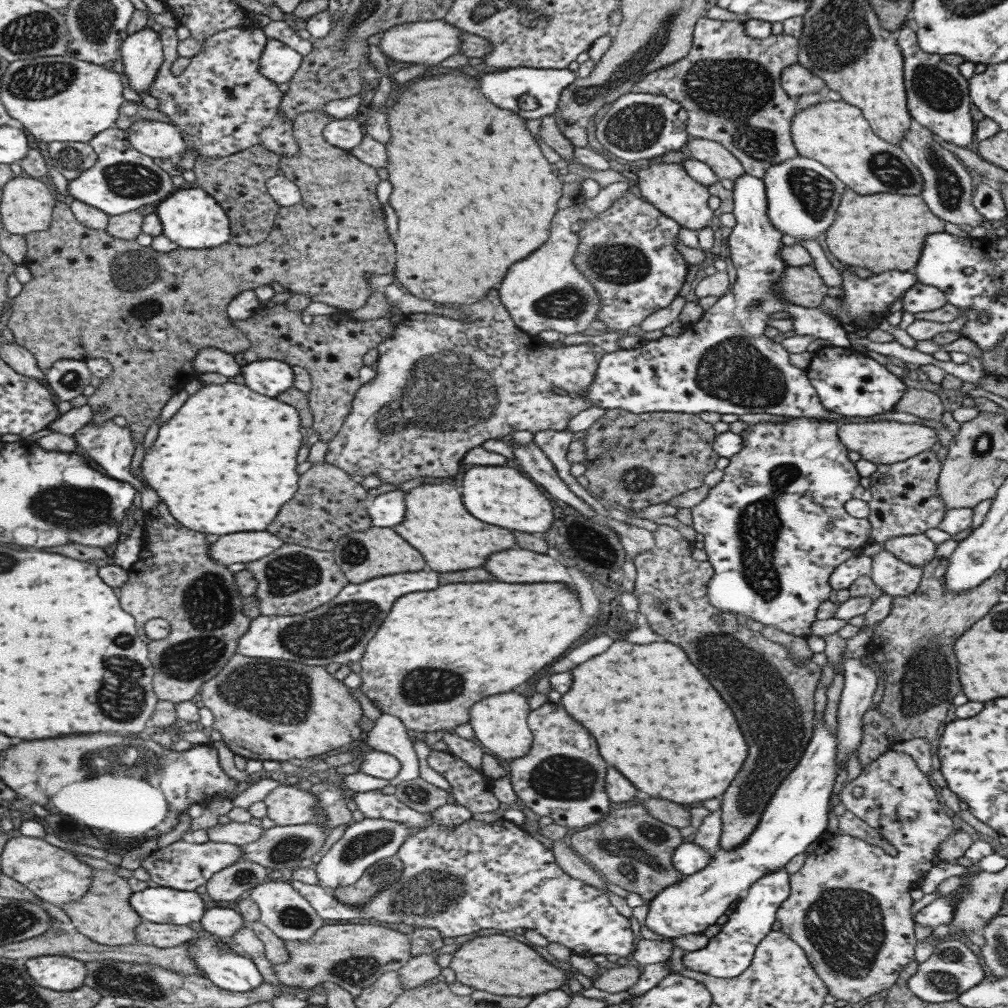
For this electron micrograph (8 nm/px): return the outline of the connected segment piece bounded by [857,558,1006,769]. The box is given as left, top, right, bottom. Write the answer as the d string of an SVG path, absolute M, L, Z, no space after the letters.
M934 558L922 566L921 580L917 588L905 596L894 597L891 610L880 620L871 634L871 644L880 644L879 648L866 648L866 654L880 664L886 674L883 697L877 708L869 706L860 723L863 734L857 747L857 760L861 769L876 760L881 754L888 752L895 742L924 738L931 742L937 736L937 728L943 724L947 708L951 706L956 694L961 694L957 682L957 662L953 656L953 642L998 601L997 595L1004 592L1006 574L1003 569L992 577L985 579L979 586L963 592L948 592L944 588L944 572L946 559Z

